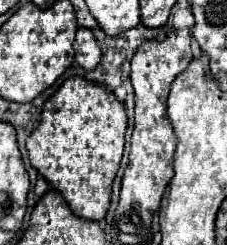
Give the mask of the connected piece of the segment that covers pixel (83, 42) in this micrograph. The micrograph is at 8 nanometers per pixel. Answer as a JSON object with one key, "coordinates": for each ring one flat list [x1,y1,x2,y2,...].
{"coordinates":[[80,27,78,33,76,33,74,51,76,51,78,65,84,67,86,71,96,69,96,65,100,63,100,47,98,47,98,41,92,35,92,31,86,29,86,27]]}

